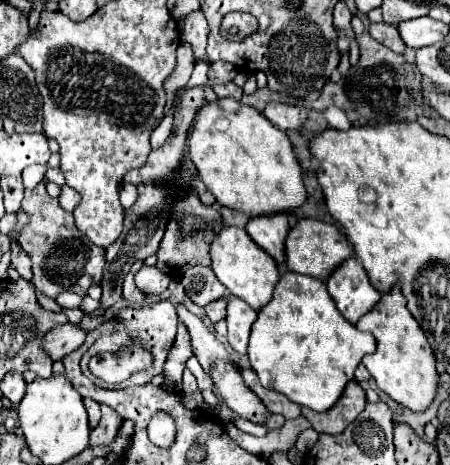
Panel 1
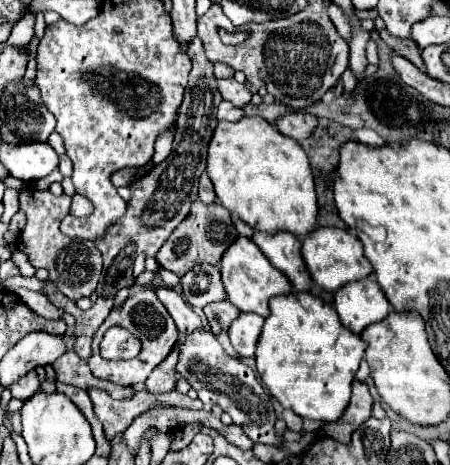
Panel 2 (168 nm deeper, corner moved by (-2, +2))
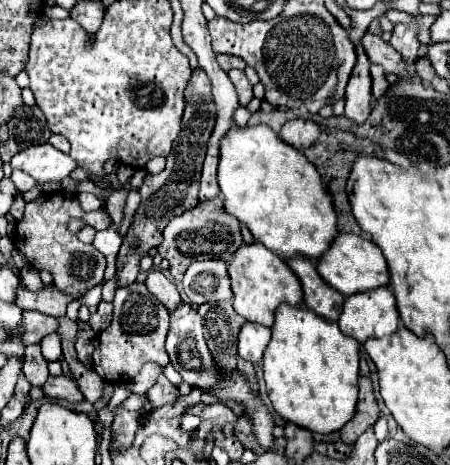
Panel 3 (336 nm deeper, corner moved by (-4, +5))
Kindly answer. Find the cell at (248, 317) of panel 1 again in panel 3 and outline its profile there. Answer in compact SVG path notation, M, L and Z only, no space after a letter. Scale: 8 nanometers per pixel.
M244 323L238 335L238 355L250 363L258 363L270 341L270 329L256 323Z

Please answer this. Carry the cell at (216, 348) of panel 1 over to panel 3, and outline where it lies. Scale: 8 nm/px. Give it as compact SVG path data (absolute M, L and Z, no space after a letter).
M150 271L146 277L146 287L152 295L156 295L168 311L176 309L176 305L182 305L182 297L176 289L176 285L160 271Z

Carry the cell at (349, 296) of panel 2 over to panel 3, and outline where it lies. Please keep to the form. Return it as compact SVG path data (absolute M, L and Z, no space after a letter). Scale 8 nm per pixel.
M376 287L372 291L362 291L362 293L346 297L338 325L344 335L354 337L358 343L364 343L368 337L384 337L394 333L400 325L394 293L388 287Z

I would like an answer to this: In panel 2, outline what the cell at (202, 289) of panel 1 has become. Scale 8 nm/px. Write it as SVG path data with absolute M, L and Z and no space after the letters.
M200 264L180 278L184 300L194 308L226 300L226 290L220 280L220 268L214 264Z

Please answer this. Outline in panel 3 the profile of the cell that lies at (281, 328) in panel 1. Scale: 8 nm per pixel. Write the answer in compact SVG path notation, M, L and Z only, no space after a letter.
M282 303L276 309L276 319L272 325L272 339L262 357L262 371L268 389L268 397L276 413L280 413L286 421L306 427L318 433L332 433L342 429L356 411L358 401L358 359L360 359L360 343L352 341L352 337L344 337L334 321L324 321L318 313L312 313L306 305L294 307Z

